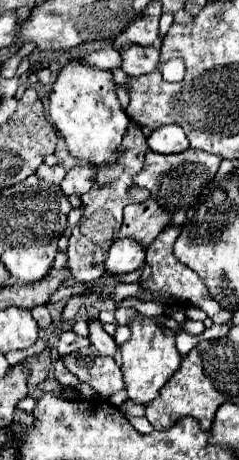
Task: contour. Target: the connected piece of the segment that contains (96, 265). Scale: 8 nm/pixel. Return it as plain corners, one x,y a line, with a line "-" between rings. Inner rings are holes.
130,122
126,134
124,134
124,142
120,144
120,162
112,162
108,166
98,166
98,176
96,182
92,186
92,190
88,190
86,194
82,194
82,204
84,208
84,216
80,218
80,222
72,228
72,234
68,238
68,268
72,270
72,278
76,282
96,282
102,274
104,274
104,262
108,256
108,248
112,246
120,224
122,224
122,210
126,204
132,202
144,202
146,198
150,198
150,192
144,188
138,188
134,184
134,174
138,174
144,166
144,154
148,150
146,138
140,130
138,124

